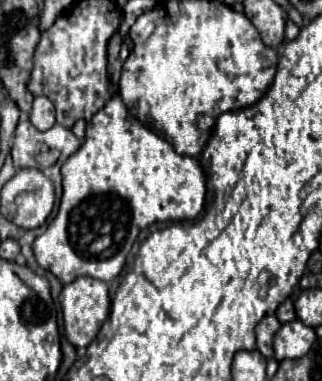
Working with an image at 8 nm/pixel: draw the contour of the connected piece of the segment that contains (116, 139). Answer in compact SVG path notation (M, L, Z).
M118 93L86 127L86 141L62 165L64 193L56 217L32 243L36 261L64 285L88 275L112 281L140 231L158 221L188 221L200 215L206 179L194 157L178 155L174 147L130 119Z

